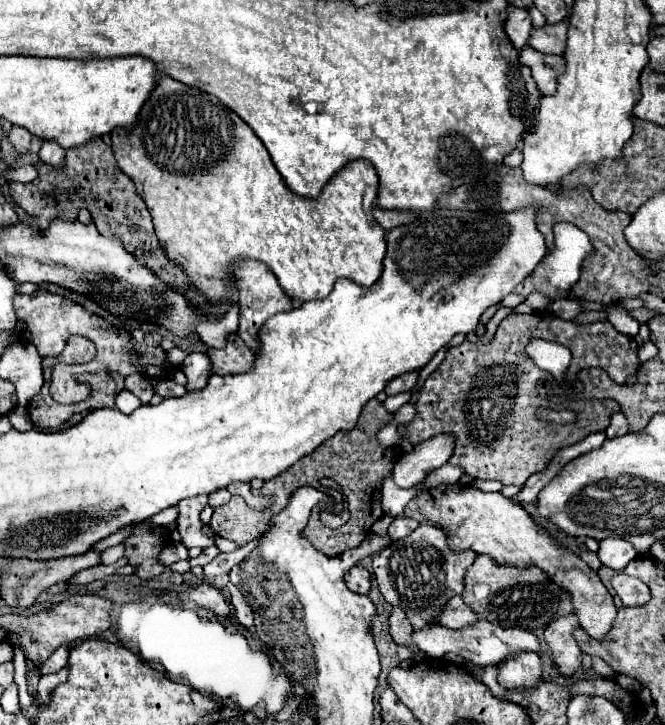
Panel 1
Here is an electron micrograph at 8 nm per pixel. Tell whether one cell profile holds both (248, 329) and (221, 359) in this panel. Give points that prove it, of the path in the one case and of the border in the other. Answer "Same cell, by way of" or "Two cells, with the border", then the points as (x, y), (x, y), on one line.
Two cells, with the border (238, 333), (239, 336), (243, 339), (243, 342), (245, 342), (245, 344), (254, 353)

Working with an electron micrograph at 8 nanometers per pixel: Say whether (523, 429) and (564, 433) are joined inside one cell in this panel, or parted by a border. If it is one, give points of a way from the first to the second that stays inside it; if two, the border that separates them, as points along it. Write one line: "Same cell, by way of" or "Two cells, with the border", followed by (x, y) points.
Same cell, by way of (544, 440)

